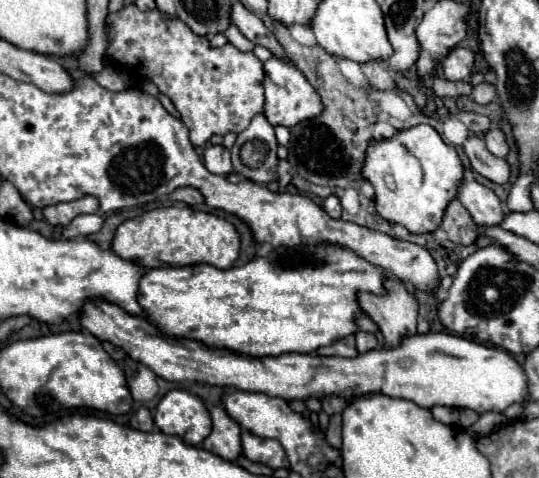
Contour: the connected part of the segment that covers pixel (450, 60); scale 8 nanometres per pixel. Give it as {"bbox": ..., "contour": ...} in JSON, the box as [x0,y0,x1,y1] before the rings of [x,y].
{"bbox":[442,46,474,82],"contour":[[[462,46],[454,48],[442,66],[446,80],[452,80],[452,82],[454,80],[468,80],[472,74],[472,68],[474,68],[474,54]]]}

